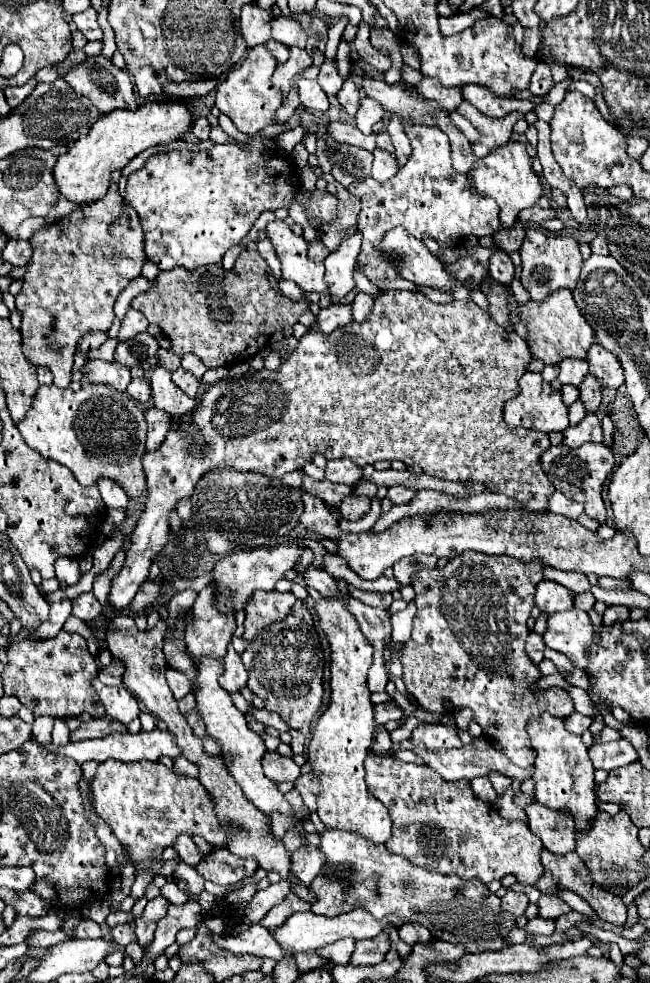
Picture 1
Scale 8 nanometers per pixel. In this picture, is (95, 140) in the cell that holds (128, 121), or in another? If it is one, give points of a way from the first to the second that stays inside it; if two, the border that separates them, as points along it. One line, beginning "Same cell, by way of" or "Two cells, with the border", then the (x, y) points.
Same cell, by way of (94, 138)

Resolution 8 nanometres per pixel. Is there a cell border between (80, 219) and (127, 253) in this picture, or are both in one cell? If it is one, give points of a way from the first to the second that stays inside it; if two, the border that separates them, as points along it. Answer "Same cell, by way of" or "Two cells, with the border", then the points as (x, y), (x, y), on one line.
Same cell, by way of (105, 238)

